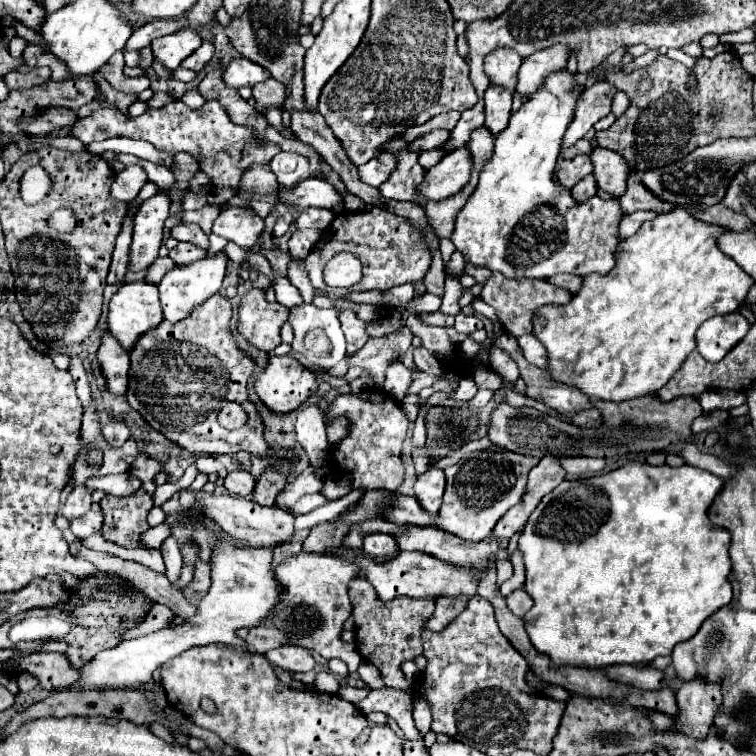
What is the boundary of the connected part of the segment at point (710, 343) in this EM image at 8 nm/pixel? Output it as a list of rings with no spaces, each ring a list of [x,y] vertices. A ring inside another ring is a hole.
[[[740,312],[714,316],[706,320],[696,332],[698,352],[708,362],[718,362],[730,352],[730,348],[734,348],[734,344],[746,336],[748,328],[750,324]]]

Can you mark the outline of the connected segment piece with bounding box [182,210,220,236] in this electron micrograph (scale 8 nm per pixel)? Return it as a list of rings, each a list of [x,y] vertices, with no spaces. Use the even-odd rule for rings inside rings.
[[[194,210],[194,212],[184,212],[182,222],[194,222],[198,224],[208,236],[212,234],[212,224],[218,218],[220,210]]]

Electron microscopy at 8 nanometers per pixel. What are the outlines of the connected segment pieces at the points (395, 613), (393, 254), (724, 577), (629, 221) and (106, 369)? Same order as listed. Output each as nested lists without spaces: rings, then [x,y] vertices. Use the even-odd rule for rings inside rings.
[[[354,578],[350,582],[350,600],[352,600],[352,614],[356,622],[356,646],[358,652],[370,660],[384,676],[386,686],[398,688],[404,692],[412,690],[412,682],[406,680],[404,672],[400,670],[402,662],[416,660],[422,654],[422,626],[434,612],[434,600],[410,600],[406,596],[398,596],[398,600],[390,604],[382,604],[370,586],[362,578]]]
[[[374,206],[372,210],[364,210],[364,212],[338,214],[334,222],[322,233],[316,248],[304,258],[304,266],[314,288],[322,292],[332,292],[332,298],[340,298],[346,296],[348,292],[390,290],[406,282],[422,280],[430,266],[430,252],[422,240],[422,234],[414,232],[414,228],[406,224],[406,220],[400,220],[400,216],[394,216],[392,212]],[[338,252],[354,254],[364,266],[362,280],[350,288],[330,288],[322,280],[322,270],[326,262],[332,260]]]
[[[626,462],[624,466],[602,476],[592,476],[592,478],[582,478],[572,482],[564,480],[550,494],[546,494],[536,506],[536,510],[530,514],[518,542],[518,548],[524,552],[524,566],[526,566],[524,590],[534,598],[534,608],[524,616],[526,632],[534,648],[542,654],[548,654],[552,660],[552,666],[570,664],[570,666],[582,666],[582,668],[604,668],[610,664],[652,662],[656,656],[672,654],[672,648],[678,642],[692,638],[710,614],[718,612],[720,608],[732,602],[732,582],[730,582],[732,562],[728,556],[732,536],[728,530],[718,530],[718,526],[710,520],[710,514],[708,514],[710,506],[714,504],[716,496],[722,492],[724,484],[726,482],[722,478],[690,464],[672,468],[668,464],[652,466],[648,462]]]
[[[640,210],[640,212],[632,212],[632,214],[624,216],[624,218],[622,218],[622,224],[620,224],[622,236],[628,238],[628,236],[636,234],[638,228],[640,228],[646,220],[652,220],[652,218],[656,218],[656,216],[658,216],[658,212],[654,212],[654,210],[648,210],[648,212]]]
[[[110,330],[100,332],[100,346],[96,352],[98,366],[106,380],[106,392],[112,398],[126,396],[128,392],[128,370],[130,370],[130,354],[122,348],[116,336]]]

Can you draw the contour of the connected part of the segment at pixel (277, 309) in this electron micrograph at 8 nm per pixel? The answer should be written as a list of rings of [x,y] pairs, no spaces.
[[[250,290],[240,302],[238,330],[256,348],[272,352],[280,344],[280,326],[289,317],[289,309],[281,304],[270,304],[264,298],[264,290]]]

